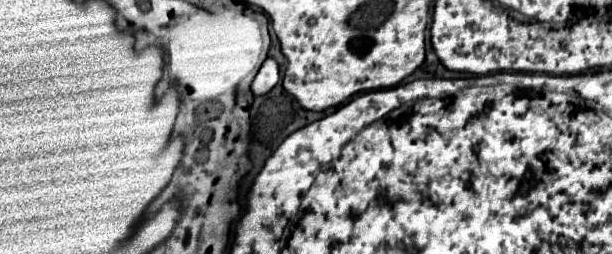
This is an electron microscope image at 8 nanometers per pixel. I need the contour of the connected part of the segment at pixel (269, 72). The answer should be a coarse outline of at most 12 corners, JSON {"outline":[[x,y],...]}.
{"outline":[[272,57],[254,77],[252,93],[266,93],[280,81],[278,63]]}

